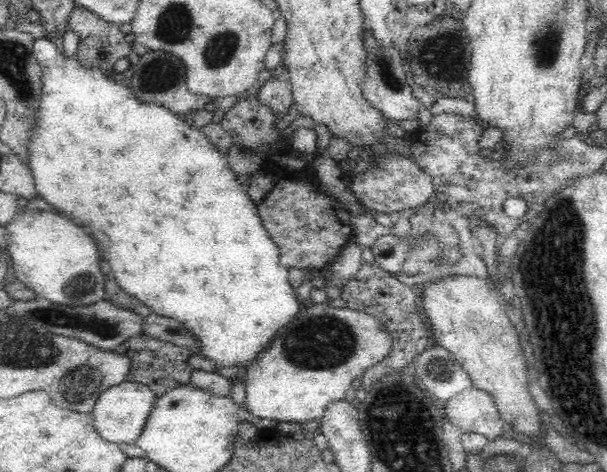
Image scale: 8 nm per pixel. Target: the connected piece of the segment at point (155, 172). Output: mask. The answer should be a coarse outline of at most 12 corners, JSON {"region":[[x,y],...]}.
{"region":[[38,38],[39,197],[241,373],[300,311],[189,119]]}

